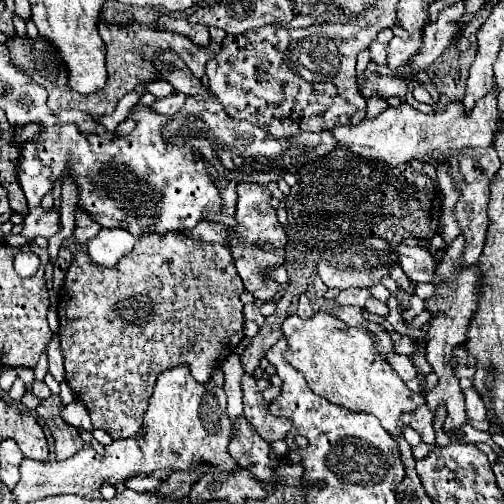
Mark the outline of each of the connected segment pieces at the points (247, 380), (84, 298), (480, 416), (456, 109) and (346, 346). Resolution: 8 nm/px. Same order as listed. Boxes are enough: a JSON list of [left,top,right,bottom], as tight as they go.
[[241,374,291,442],[57,232,245,440],[463,392,487,420],[331,90,499,166],[283,312,425,434]]

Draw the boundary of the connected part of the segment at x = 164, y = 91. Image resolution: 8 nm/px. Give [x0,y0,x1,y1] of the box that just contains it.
[147,80,173,100]

